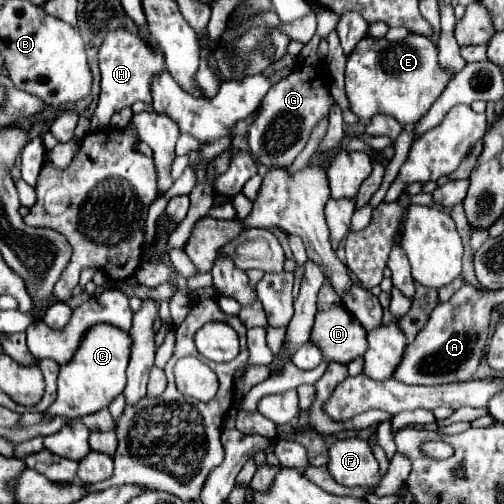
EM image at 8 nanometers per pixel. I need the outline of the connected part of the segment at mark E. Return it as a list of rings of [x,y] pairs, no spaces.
[[[411,34],[405,40],[389,42],[385,38],[363,38],[355,46],[355,52],[347,56],[347,68],[345,68],[345,92],[349,100],[349,108],[353,114],[357,114],[363,122],[369,122],[375,114],[389,114],[399,120],[401,126],[409,122],[417,122],[427,114],[431,104],[441,96],[443,88],[449,82],[449,74],[441,70],[437,62],[437,46],[421,34]]]

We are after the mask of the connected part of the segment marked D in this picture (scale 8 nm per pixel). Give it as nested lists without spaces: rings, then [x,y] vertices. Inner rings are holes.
[[[323,284],[323,288],[319,290],[317,316],[311,330],[311,342],[323,350],[325,360],[333,360],[341,364],[349,364],[351,360],[363,356],[363,352],[367,350],[367,332],[363,332],[359,320],[355,320],[351,312],[347,312],[345,304],[329,284]]]

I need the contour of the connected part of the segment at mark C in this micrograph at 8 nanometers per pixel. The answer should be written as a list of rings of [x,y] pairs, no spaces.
[[[95,324],[93,328],[89,328],[83,336],[83,344],[79,344],[79,350],[75,352],[75,356],[67,362],[61,364],[61,372],[59,372],[59,394],[57,400],[45,410],[45,416],[67,416],[71,420],[75,418],[83,418],[87,414],[93,414],[105,406],[111,404],[111,400],[123,392],[125,388],[125,370],[129,364],[129,354],[131,354],[131,338],[127,332],[111,326],[111,324]]]

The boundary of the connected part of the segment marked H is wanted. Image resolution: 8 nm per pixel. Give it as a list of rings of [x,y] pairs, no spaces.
[[[117,30],[107,34],[99,50],[99,70],[101,70],[101,94],[97,108],[91,116],[91,130],[107,128],[115,112],[131,106],[137,100],[151,102],[151,78],[165,70],[165,60],[159,50],[151,50],[149,46],[145,46],[139,34]]]

